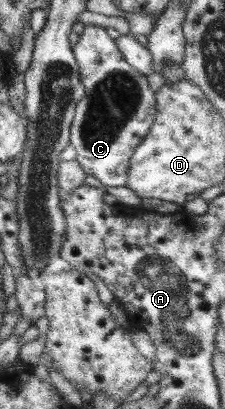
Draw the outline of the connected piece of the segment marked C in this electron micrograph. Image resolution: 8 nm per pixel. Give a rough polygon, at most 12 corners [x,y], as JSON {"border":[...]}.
{"border":[[102,28],[71,47],[84,88],[68,144],[125,186],[156,114],[146,77]]}

